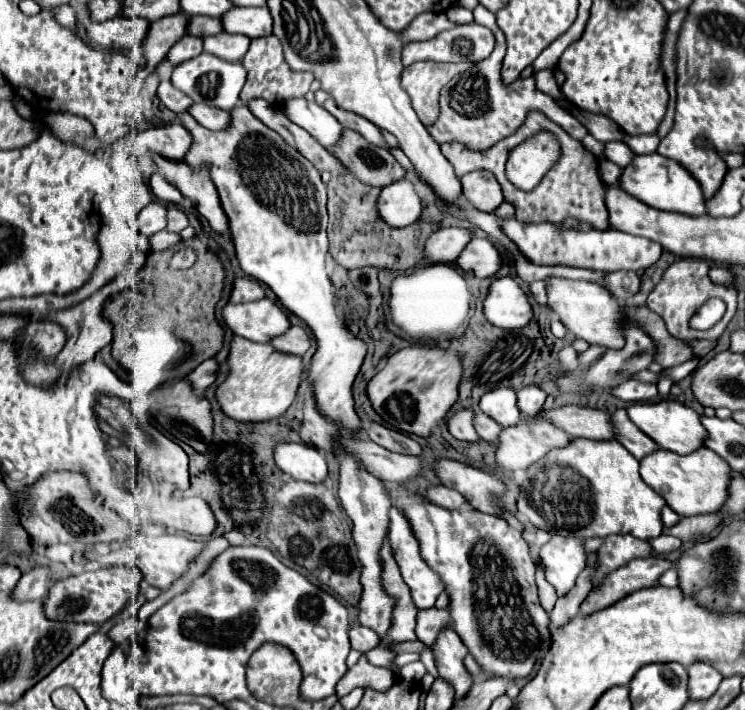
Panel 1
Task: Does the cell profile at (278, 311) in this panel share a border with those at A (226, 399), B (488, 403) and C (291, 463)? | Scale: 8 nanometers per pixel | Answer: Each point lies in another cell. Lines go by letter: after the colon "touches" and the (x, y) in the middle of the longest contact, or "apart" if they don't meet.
A: touches (251, 339)
B: apart
C: apart

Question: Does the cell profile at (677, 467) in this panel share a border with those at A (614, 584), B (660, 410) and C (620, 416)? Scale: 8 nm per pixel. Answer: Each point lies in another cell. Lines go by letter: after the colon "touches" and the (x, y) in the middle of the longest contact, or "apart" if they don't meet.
A: apart
B: touches (681, 453)
C: touches (649, 454)

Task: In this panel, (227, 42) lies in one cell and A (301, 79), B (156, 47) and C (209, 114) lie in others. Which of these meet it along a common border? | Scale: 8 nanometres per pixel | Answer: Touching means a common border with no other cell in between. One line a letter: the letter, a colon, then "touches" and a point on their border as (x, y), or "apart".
A: touches (247, 49)
B: apart
C: apart

